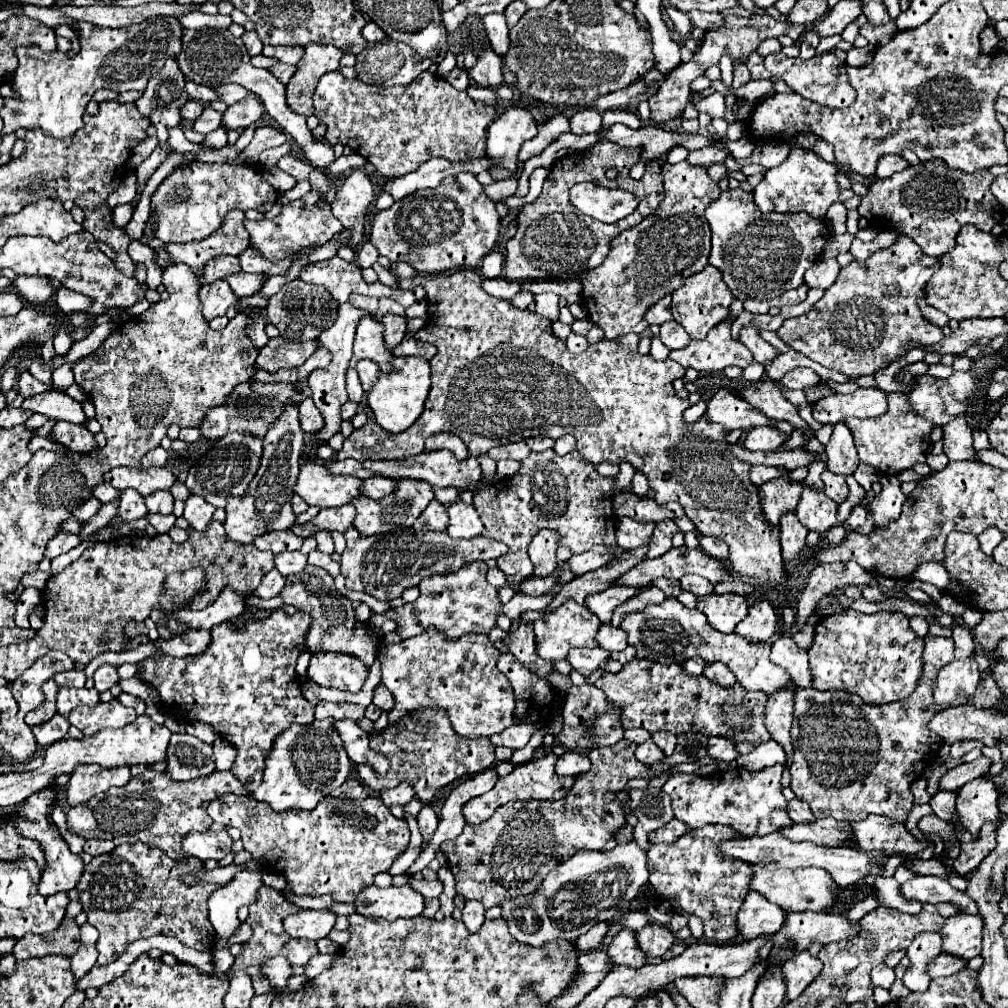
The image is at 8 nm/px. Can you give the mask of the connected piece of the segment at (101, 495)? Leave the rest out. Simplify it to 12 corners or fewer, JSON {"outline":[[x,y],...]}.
{"outline":[[108,482],[96,486],[92,496],[102,504],[118,498],[118,492]]}

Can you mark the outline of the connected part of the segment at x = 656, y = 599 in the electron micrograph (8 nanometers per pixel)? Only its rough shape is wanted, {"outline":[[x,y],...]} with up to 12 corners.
{"outline":[[642,588],[636,598],[616,608],[612,624],[620,626],[622,614],[640,612],[662,604],[658,588]]}

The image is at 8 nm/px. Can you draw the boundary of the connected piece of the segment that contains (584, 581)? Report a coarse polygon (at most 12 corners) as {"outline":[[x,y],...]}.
{"outline":[[648,546],[624,552],[614,564],[576,576],[562,586],[548,610],[606,590],[614,578],[646,560]]}

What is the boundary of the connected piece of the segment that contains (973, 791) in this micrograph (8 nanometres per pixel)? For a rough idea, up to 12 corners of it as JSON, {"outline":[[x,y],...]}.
{"outline":[[976,778],[962,786],[958,824],[974,838],[982,824],[1000,824],[998,790]]}

